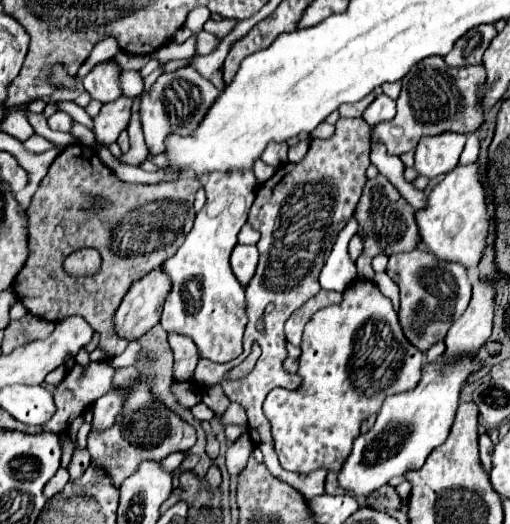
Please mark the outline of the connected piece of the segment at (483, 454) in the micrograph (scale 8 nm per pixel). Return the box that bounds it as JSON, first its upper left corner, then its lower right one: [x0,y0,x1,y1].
[480,433,492,473]

